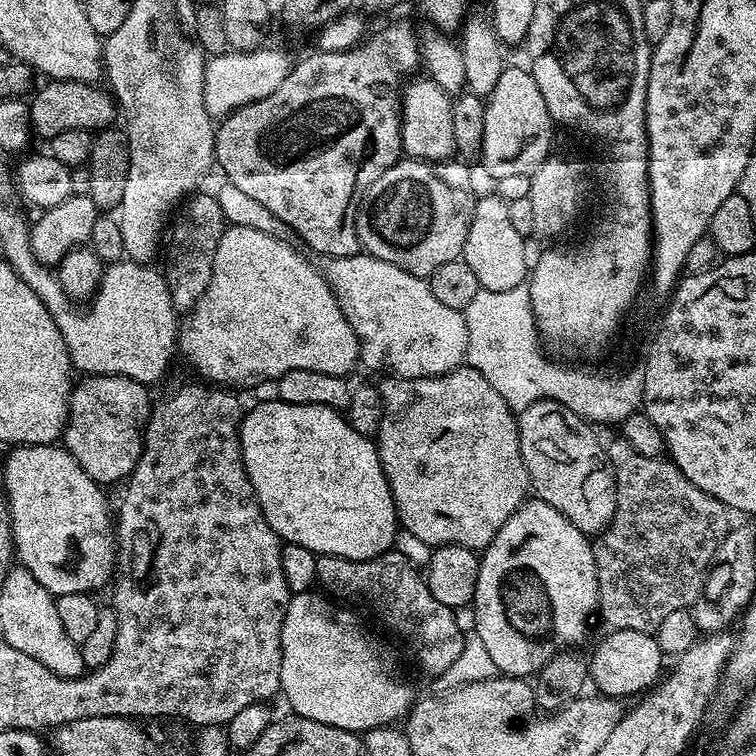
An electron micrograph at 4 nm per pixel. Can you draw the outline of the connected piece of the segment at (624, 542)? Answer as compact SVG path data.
M622 438L608 442L605 452L615 478L615 510L614 518L592 545L600 595L598 616L609 624L609 629L652 634L668 614L691 609L697 603L695 600L701 599L705 576L716 558L718 546L730 531L730 512L724 504L690 482L680 468L665 457L638 454L638 450Z

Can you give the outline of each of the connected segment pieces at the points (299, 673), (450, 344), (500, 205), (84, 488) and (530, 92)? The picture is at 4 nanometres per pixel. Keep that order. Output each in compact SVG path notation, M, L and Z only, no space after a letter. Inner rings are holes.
M316 590L297 592L288 601L280 635L280 692L288 699L291 711L357 734L403 721L412 710L414 695L396 673L395 658L346 609L335 608L331 602Z
M357 254L355 256L330 256L319 261L318 267L324 276L324 280L330 286L330 290L334 294L334 298L338 302L338 306L342 310L342 314L346 318L346 322L350 322L350 326L354 330L354 334L360 339L360 360L368 368L389 368L393 377L401 380L413 380L414 378L426 378L427 376L444 376L447 372L453 372L454 369L461 367L465 363L468 347L464 344L464 329L466 322L464 321L463 312L452 310L444 303L438 302L434 298L429 281L423 276L415 276L406 270L402 270L398 266L394 266L390 262L382 262L382 258L374 258L367 254Z
M484 196L475 201L462 259L474 272L480 288L514 290L514 286L525 283L530 275L530 256L528 260L524 244L525 236L518 234L518 230L514 230L514 225L510 222L510 210L505 197Z
M25 444L13 447L9 452L12 453L4 460L2 491L7 496L8 514L11 516L12 525L12 542L15 544L14 556L19 567L24 568L30 574L34 574L34 578L39 584L55 597L65 596L66 594L82 594L84 592L96 594L99 588L106 587L105 589L107 589L113 583L116 571L116 530L113 509L112 512L108 509L108 500L104 497L105 489L92 481L90 474L86 474L86 470L82 470L82 466L78 466L76 459L63 446L57 446L56 444Z
M505 67L494 90L486 97L479 159L484 160L485 170L496 182L527 176L535 172L553 149L552 128L554 121L550 110L546 110L546 98L542 98L542 90L538 90L531 71L527 67Z

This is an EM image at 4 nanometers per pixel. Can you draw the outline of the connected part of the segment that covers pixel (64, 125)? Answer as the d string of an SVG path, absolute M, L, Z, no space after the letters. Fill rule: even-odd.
M54 79L44 82L40 89L37 87L31 93L32 100L28 104L33 133L39 139L41 136L44 142L50 142L55 136L62 134L62 130L88 132L113 127L118 120L118 105L103 87L96 87L100 86L95 83L83 84L77 80Z

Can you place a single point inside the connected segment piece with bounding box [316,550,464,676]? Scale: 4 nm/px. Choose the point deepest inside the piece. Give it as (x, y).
(412, 611)

